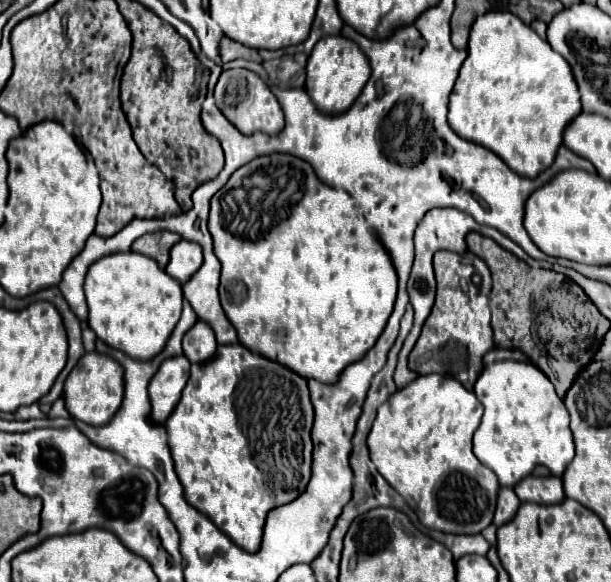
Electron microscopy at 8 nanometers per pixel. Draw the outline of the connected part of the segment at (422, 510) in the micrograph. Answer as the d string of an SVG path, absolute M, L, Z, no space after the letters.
M421 375L413 383L397 389L381 407L377 409L377 419L373 421L371 433L367 437L371 461L379 473L393 485L393 489L413 507L419 521L429 529L439 529L443 533L481 533L493 521L495 501L499 491L497 475L481 465L481 461L471 451L471 437L479 427L483 415L483 405L473 391L467 391L455 379L443 375Z

